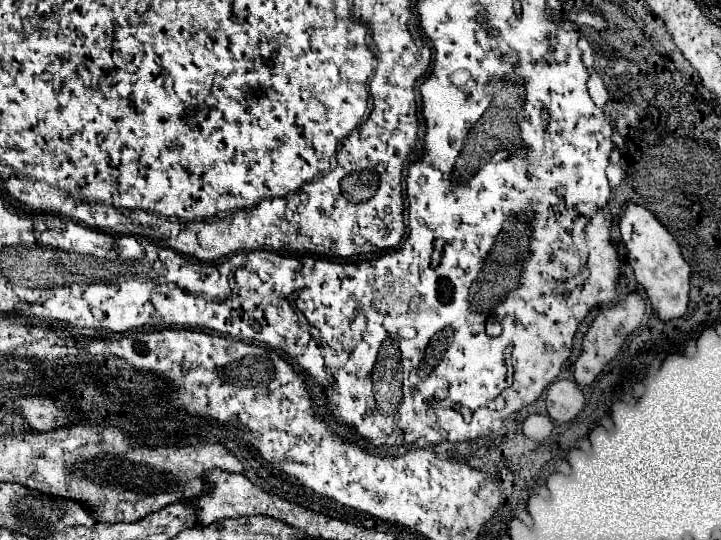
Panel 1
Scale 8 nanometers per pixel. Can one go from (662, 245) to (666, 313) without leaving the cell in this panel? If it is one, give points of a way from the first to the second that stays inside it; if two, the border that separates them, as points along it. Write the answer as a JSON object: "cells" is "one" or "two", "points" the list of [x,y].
{"cells":"one","points":[[665,279]]}

